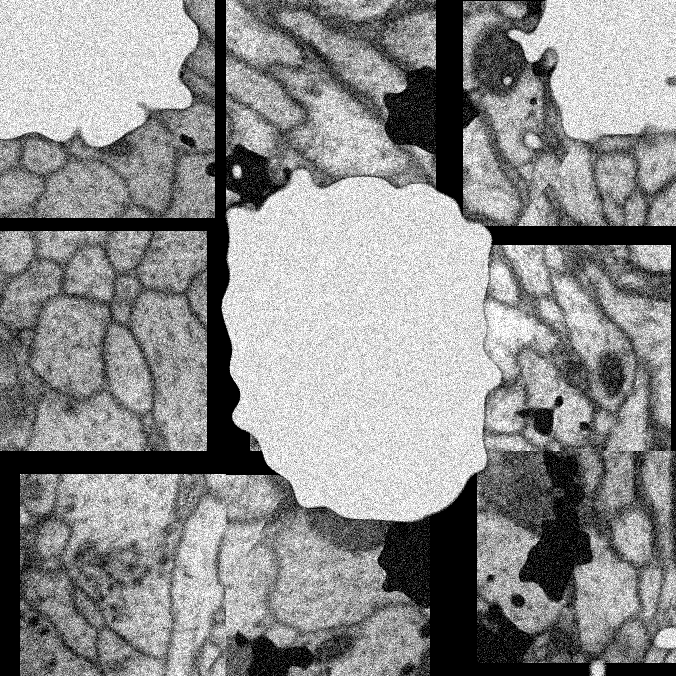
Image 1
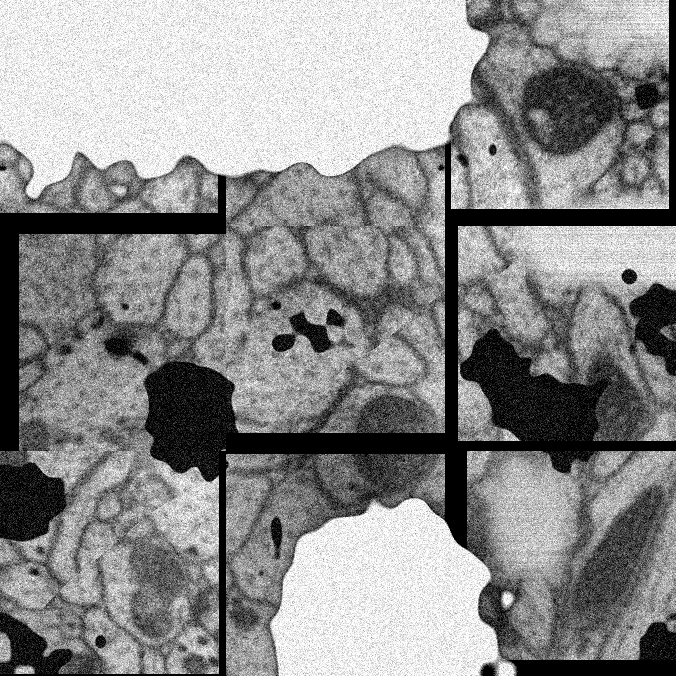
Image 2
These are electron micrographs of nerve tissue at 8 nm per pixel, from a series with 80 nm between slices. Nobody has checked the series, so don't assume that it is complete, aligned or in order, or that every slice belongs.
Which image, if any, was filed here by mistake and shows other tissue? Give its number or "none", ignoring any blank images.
none

